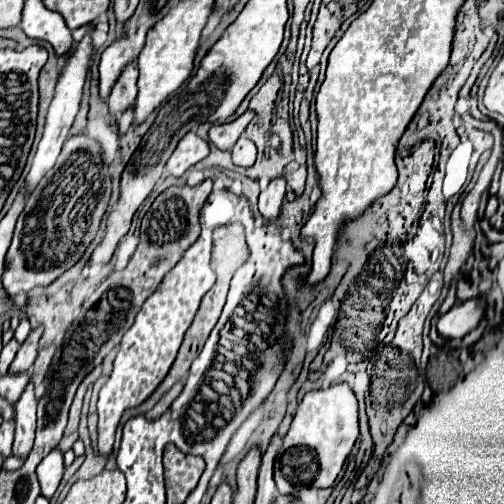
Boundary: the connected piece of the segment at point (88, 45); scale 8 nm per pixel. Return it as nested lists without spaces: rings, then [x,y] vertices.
[[[86,34],[72,50],[72,56],[66,60],[66,64],[62,66],[62,72],[58,76],[58,84],[56,84],[56,94],[54,94],[54,100],[50,104],[50,110],[48,110],[48,116],[46,116],[46,128],[44,128],[44,136],[38,144],[38,150],[36,150],[36,156],[34,156],[34,164],[24,180],[24,186],[26,186],[26,192],[30,194],[38,182],[42,180],[42,176],[56,164],[56,158],[62,150],[62,144],[64,140],[68,138],[68,130],[78,114],[78,108],[80,108],[80,98],[82,98],[82,88],[84,88],[84,80],[86,80],[86,72],[90,68],[90,58],[94,54],[94,46],[92,46],[92,38],[90,34]]]

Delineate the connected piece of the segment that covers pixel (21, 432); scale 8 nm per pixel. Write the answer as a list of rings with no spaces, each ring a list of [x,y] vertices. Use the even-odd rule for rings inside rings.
[[[30,380],[20,400],[16,402],[16,438],[12,448],[12,454],[16,456],[28,456],[28,452],[32,450],[36,430],[36,406],[38,398],[34,394],[34,382]]]

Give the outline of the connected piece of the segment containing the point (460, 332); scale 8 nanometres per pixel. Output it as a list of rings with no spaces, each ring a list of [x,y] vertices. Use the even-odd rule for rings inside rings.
[[[480,298],[466,300],[456,304],[438,320],[438,332],[448,338],[464,338],[470,330],[474,330],[484,316],[486,304]]]

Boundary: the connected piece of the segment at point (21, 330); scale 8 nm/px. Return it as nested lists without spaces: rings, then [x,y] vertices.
[[[20,312],[20,324],[18,324],[18,328],[16,328],[16,340],[22,344],[22,342],[26,340],[28,332],[30,332],[30,322],[28,322],[28,316],[26,316],[26,312]]]

